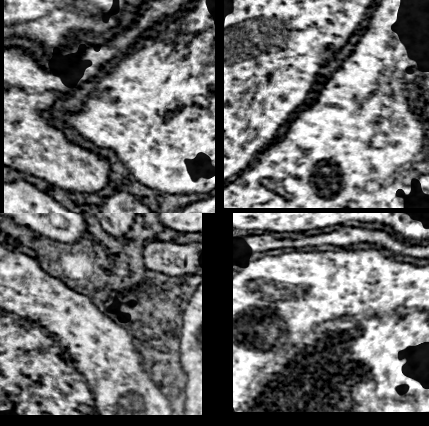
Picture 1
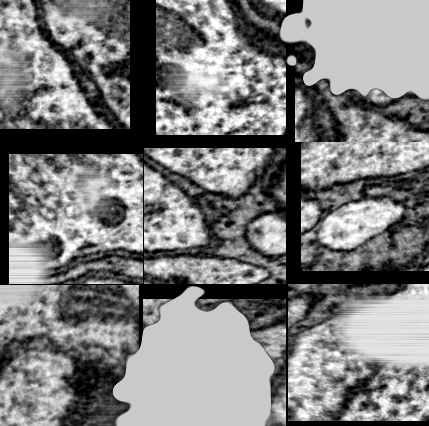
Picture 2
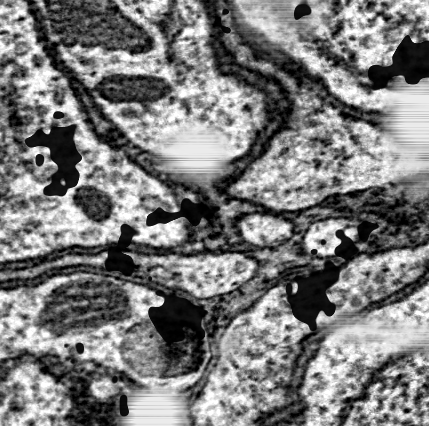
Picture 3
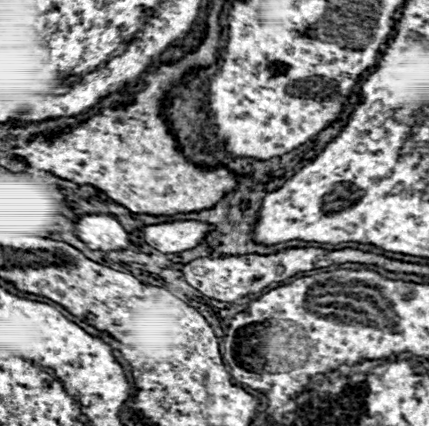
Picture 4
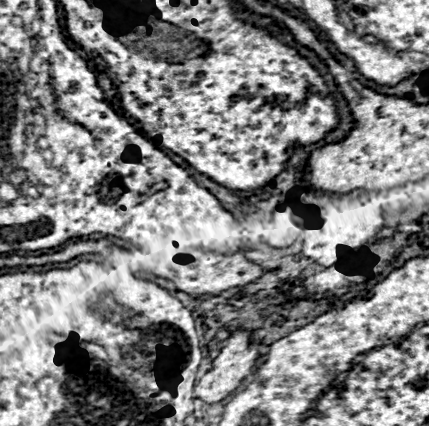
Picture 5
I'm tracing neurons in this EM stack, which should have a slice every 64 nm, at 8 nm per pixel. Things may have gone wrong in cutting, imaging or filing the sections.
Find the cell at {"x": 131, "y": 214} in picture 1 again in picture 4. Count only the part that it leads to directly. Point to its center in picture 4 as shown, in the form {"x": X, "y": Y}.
{"x": 173, "y": 238}

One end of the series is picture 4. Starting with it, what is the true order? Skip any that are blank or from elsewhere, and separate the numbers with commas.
4, 3, 2, 5, 1

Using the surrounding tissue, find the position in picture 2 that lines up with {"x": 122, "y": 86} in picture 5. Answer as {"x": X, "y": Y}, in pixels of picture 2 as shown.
{"x": 106, "y": 76}

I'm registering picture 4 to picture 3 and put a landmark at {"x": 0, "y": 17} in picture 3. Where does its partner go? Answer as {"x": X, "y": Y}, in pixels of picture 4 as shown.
{"x": 428, "y": 20}

